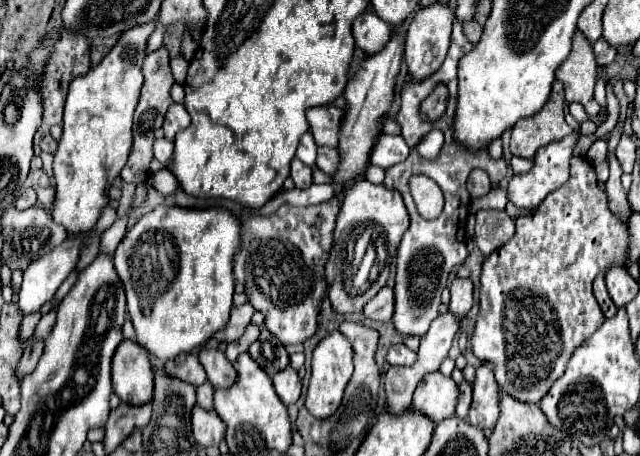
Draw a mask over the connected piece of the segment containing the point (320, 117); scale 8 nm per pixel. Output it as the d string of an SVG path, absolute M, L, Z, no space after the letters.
M318 106L306 112L310 122L310 132L318 146L334 146L340 142L340 126L344 120L344 110L336 106Z

